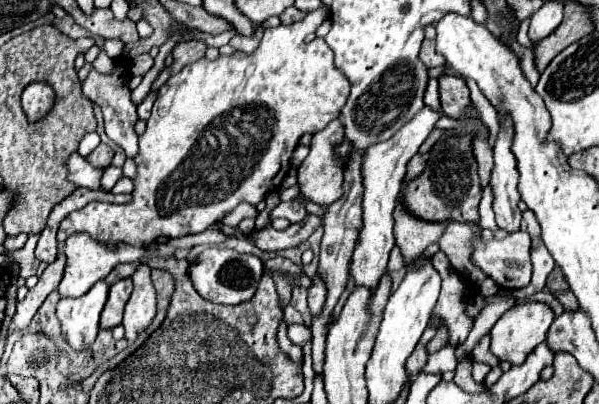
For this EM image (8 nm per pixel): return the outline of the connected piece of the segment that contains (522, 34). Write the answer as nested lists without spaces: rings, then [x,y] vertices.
[[[528,17],[525,21],[521,21],[516,39],[521,46],[532,49],[532,42],[527,35],[530,20],[531,17]]]

